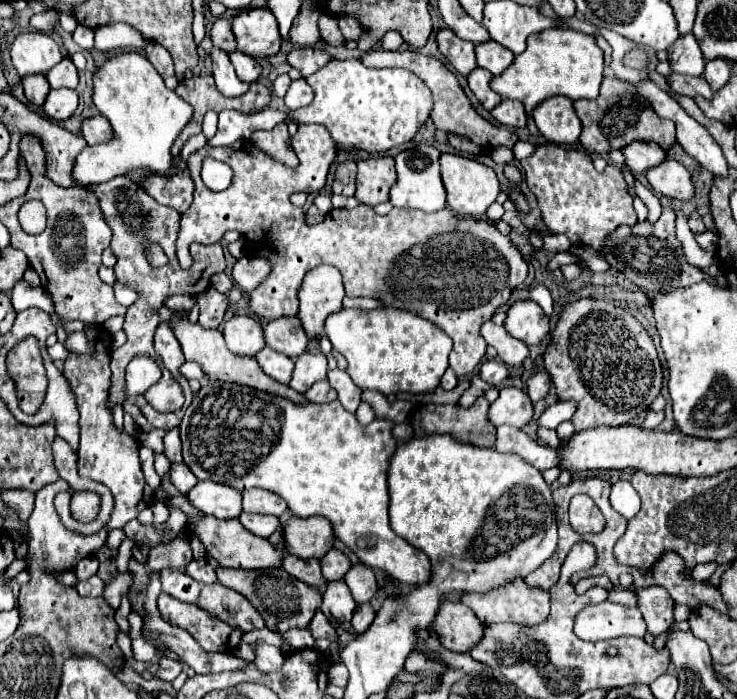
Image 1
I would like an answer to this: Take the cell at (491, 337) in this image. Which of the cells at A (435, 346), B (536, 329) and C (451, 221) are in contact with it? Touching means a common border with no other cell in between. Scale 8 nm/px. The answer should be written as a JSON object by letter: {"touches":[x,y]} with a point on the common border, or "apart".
{"A":"apart","B":{"touches":[515,337]},"C":{"touches":[482,334]}}

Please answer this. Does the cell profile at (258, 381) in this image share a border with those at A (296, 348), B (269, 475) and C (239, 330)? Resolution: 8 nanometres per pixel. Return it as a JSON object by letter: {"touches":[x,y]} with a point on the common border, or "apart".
{"A":"apart","B":{"touches":[258,390]},"C":{"touches":[232,350]}}

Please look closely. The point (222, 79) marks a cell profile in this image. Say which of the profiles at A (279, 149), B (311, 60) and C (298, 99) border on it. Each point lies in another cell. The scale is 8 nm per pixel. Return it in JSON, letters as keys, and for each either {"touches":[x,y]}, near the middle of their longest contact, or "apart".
{"A":"apart","B":"apart","C":"apart"}

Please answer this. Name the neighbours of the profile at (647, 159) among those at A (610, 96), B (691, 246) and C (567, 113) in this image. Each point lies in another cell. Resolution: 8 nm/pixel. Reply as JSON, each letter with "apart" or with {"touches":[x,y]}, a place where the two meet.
{"A":{"touches":[646,141]},"B":"apart","C":"apart"}

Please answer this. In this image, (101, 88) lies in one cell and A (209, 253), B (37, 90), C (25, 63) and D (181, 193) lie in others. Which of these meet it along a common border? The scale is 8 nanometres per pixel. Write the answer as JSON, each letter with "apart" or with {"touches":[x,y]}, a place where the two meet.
{"A":{"touches":[103,182]},"B":"apart","C":"apart","D":{"touches":[159,174]}}

